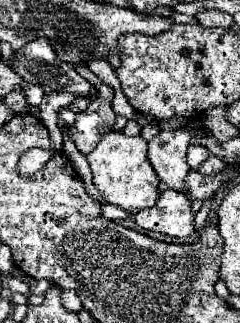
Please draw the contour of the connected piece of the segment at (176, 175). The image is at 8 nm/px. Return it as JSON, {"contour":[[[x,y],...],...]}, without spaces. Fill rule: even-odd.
{"contour":[[[175,129],[175,131],[159,131],[151,141],[149,141],[149,161],[153,169],[157,171],[159,179],[179,191],[185,193],[183,181],[189,173],[189,165],[185,161],[187,147],[193,137],[201,137],[207,133],[201,133],[201,129]]]}

